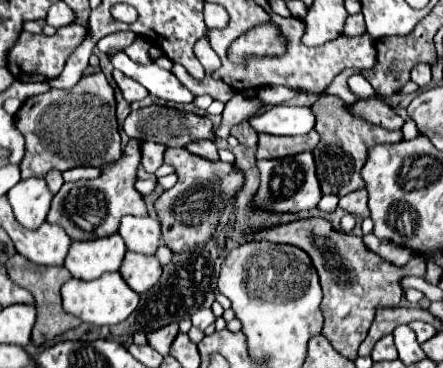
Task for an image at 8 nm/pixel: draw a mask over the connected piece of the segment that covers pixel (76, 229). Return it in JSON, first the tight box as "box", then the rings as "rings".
{"box":[47,139,147,241],"rings":[[[131,139],[129,145],[123,149],[121,159],[117,163],[109,163],[109,167],[101,167],[101,175],[97,179],[63,183],[63,187],[51,201],[47,221],[61,225],[71,239],[85,241],[117,233],[123,215],[141,215],[141,217],[147,215],[145,201],[141,193],[135,189],[139,163],[141,163],[139,141]]]}

